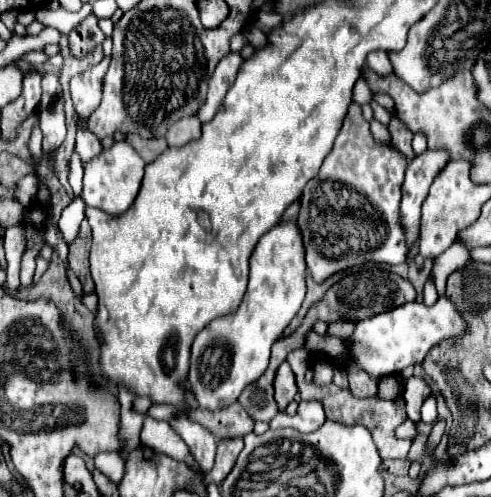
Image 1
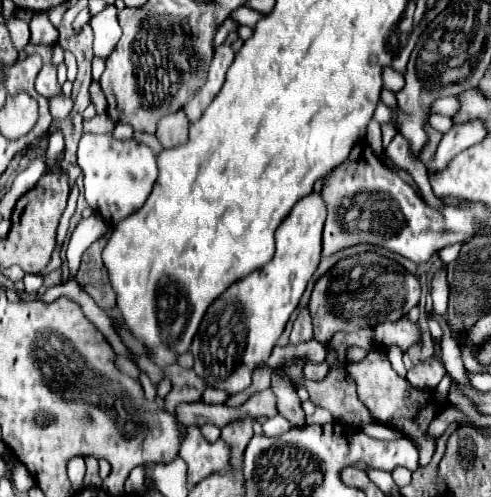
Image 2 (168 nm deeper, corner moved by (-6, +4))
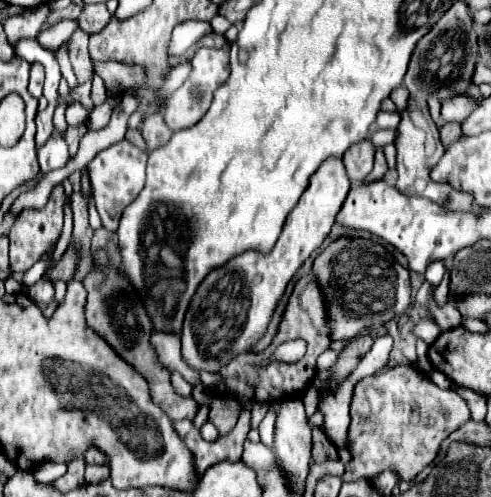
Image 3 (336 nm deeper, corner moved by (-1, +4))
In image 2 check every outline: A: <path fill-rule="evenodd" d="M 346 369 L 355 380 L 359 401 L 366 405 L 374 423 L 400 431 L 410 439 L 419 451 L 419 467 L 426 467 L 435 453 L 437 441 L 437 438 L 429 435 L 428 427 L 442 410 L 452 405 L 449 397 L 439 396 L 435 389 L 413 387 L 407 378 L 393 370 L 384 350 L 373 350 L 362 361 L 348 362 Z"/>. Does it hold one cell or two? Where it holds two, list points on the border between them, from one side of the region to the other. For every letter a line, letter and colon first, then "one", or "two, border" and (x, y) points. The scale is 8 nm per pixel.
A: one

